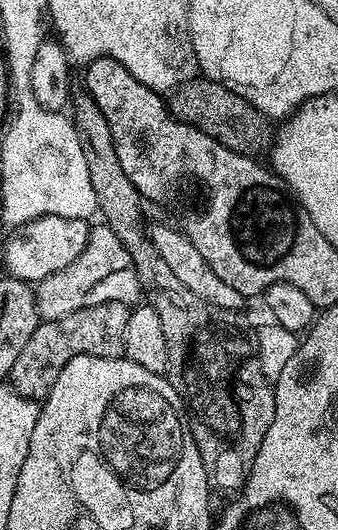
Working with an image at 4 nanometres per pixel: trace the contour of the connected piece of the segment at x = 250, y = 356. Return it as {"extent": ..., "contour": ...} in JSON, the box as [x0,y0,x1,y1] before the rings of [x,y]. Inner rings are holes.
{"extent":[71,93,275,493],"contour":[[[81,93],[78,99],[76,96],[72,100],[71,118],[83,145],[83,157],[87,157],[87,170],[91,173],[91,186],[95,188],[95,201],[100,218],[105,218],[102,220],[113,230],[115,237],[123,241],[127,253],[131,253],[131,261],[141,282],[144,298],[159,315],[159,324],[167,345],[167,378],[175,393],[179,393],[179,397],[185,402],[189,428],[199,449],[199,457],[203,457],[203,469],[209,478],[210,488],[214,492],[236,493],[249,475],[251,465],[255,461],[255,453],[259,453],[259,445],[263,445],[263,437],[267,437],[271,417],[275,417],[273,383],[263,373],[263,365],[259,365],[259,345],[254,324],[249,324],[241,311],[219,309],[215,305],[207,305],[203,297],[195,297],[195,293],[191,293],[191,289],[187,289],[187,285],[181,284],[175,278],[175,273],[171,273],[167,261],[159,257],[159,249],[155,249],[155,245],[151,245],[149,240],[147,219],[141,216],[142,197],[135,185],[131,185],[131,177],[123,173],[119,157],[115,157],[115,141],[111,141],[107,117],[99,113],[99,105],[95,105],[88,93]]]}

